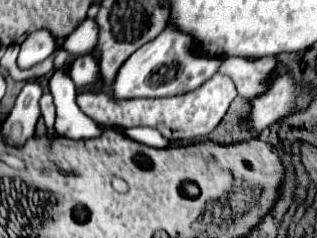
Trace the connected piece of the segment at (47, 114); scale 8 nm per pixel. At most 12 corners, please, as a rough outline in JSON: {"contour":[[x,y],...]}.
{"contour":[[46,91],[40,99],[41,116],[48,135],[54,137],[56,109],[52,95]]}

